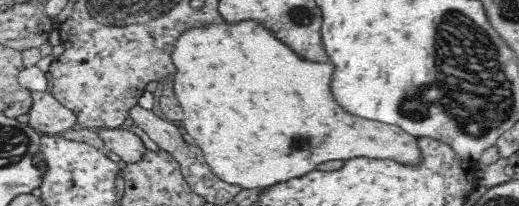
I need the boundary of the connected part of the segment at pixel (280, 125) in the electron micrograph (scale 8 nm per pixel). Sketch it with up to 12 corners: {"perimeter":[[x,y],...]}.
{"perimeter":[[218,16],[174,41],[181,126],[223,182],[418,164],[334,64]]}

